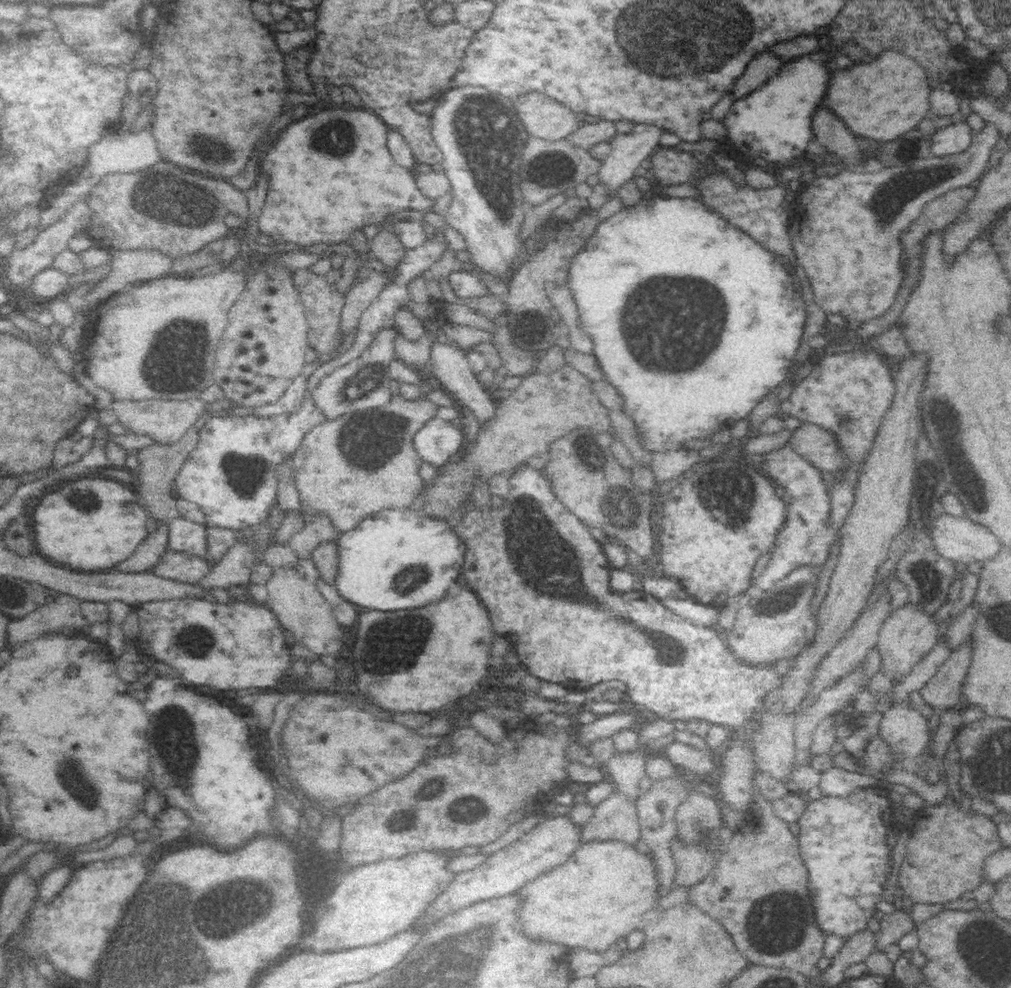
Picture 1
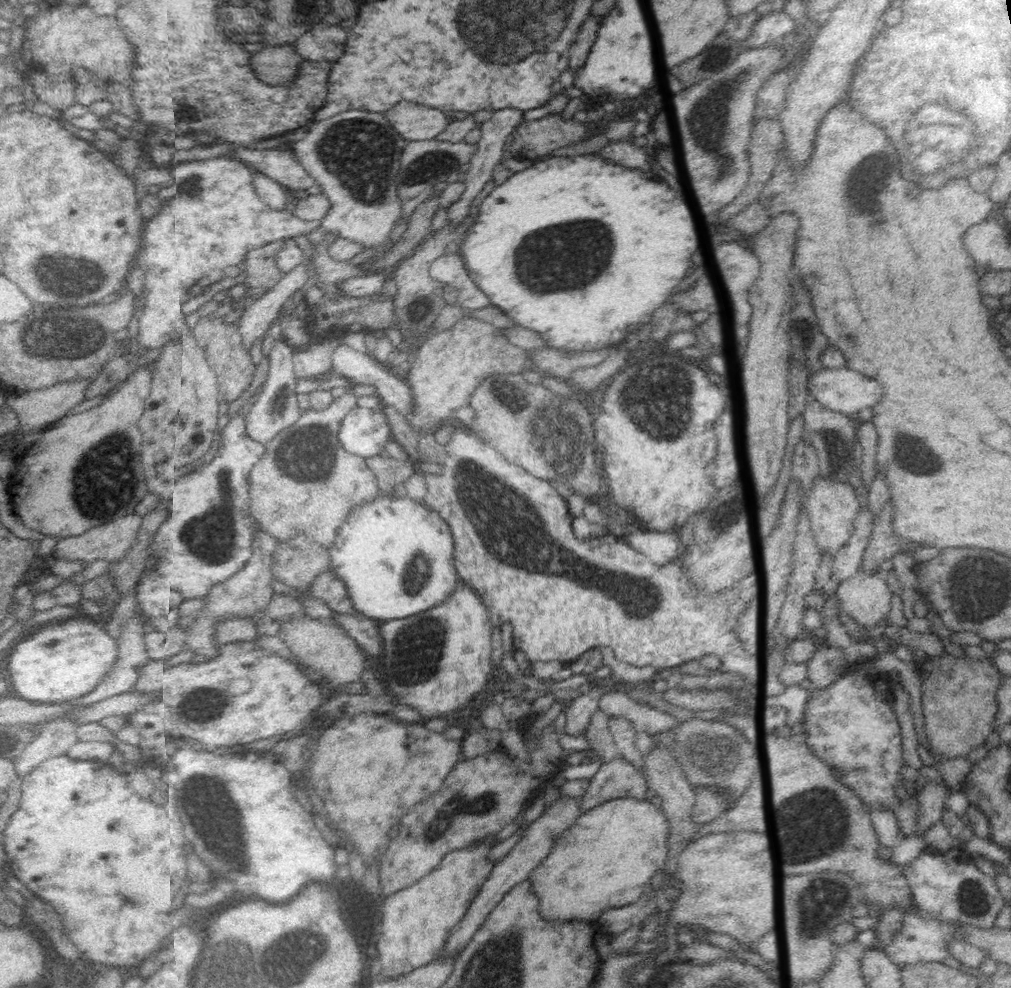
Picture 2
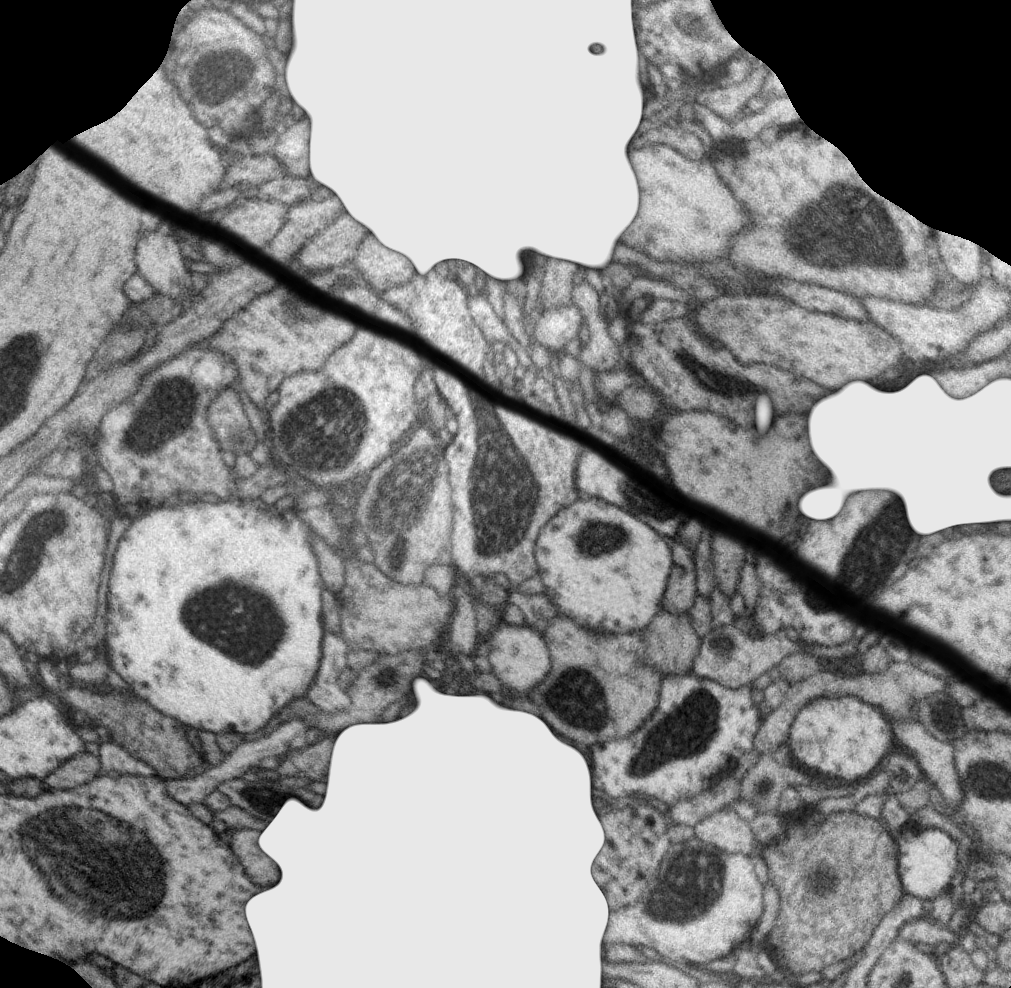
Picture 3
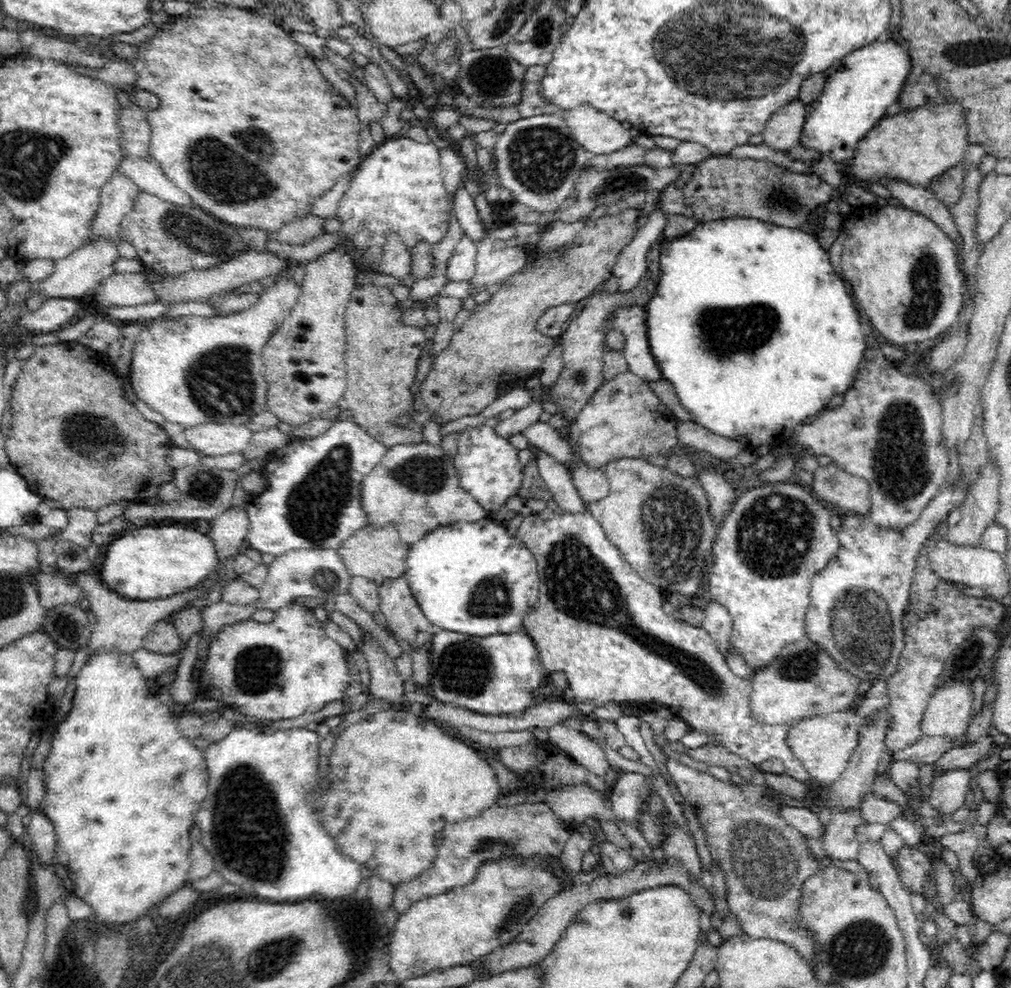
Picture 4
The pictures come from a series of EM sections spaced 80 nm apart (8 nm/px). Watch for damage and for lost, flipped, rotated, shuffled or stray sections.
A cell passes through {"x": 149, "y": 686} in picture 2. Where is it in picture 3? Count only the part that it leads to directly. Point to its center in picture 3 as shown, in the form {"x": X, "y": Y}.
{"x": 794, "y": 667}

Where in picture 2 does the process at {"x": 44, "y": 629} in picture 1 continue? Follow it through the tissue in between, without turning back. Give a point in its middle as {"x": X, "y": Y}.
{"x": 56, "y": 737}

